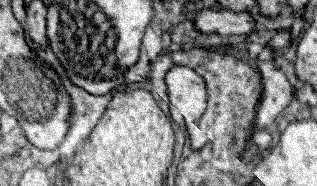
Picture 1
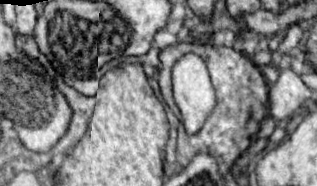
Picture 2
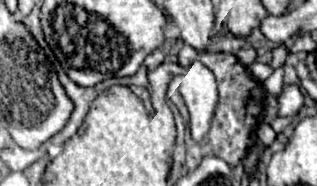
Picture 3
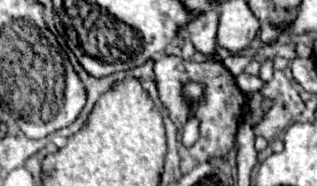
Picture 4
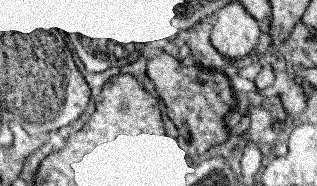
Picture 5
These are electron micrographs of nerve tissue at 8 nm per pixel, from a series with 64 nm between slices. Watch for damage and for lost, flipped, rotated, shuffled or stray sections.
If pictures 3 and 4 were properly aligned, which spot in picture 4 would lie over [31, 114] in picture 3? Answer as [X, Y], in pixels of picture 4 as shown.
[38, 108]

